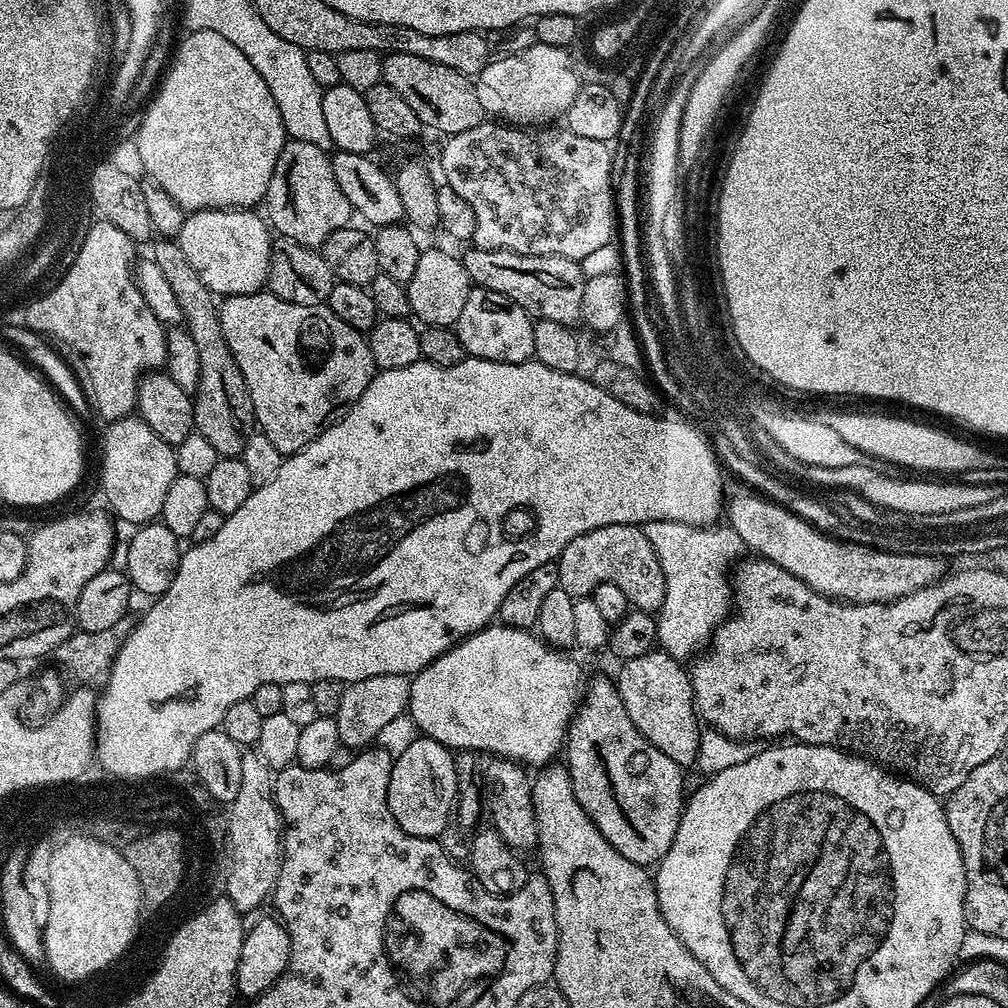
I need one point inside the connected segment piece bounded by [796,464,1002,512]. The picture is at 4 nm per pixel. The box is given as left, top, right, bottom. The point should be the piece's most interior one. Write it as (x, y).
(867, 483)

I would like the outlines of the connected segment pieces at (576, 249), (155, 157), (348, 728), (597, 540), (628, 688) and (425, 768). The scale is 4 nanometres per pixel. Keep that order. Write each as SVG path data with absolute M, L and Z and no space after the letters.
M485 122L474 126L474 130L462 130L462 134L454 134L443 142L444 149L440 152L440 168L444 171L443 183L449 184L466 203L474 210L474 234L471 243L477 248L486 250L506 250L527 256L561 256L574 261L581 261L586 254L594 254L601 246L613 243L614 229L618 220L614 215L614 172L612 176L612 152L607 143L594 138L582 138L582 134L574 134L567 126L539 126L529 130L527 127L509 126L504 122Z
M192 30L187 34L180 45L175 45L174 55L155 89L156 97L144 112L140 133L136 136L140 164L151 180L185 210L255 209L256 203L263 201L270 186L270 174L274 174L278 154L282 154L286 143L282 114L278 114L270 86L262 82L262 74L250 66L238 46L210 30Z
M378 674L375 678L362 678L347 685L334 717L341 745L351 750L369 747L378 738L378 730L383 730L393 718L407 713L411 689L411 679L402 674Z
M611 524L590 530L578 538L574 538L560 552L558 557L560 570L560 588L566 590L573 598L588 598L599 584L614 582L622 594L626 594L629 605L642 612L655 613L662 606L666 594L666 582L662 574L662 566L654 554L654 546L644 536L643 527L635 524Z
M653 650L638 658L630 658L623 661L619 667L620 673L614 676L614 683L622 698L622 706L626 706L626 714L630 714L630 722L634 722L636 729L654 746L658 746L658 750L662 750L666 758L674 758L674 762L681 766L695 765L702 724L696 714L689 669L663 650Z
M421 735L401 756L392 761L390 786L388 787L388 805L402 830L411 836L439 837L440 831L453 819L456 807L456 771L454 770L455 755L445 744L440 744L426 735Z

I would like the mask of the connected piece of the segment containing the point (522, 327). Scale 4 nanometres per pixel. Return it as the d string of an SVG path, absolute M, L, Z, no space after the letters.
M473 287L466 298L466 306L462 306L462 314L458 314L454 331L469 357L499 364L523 364L533 359L533 323L533 317L510 298L494 290Z

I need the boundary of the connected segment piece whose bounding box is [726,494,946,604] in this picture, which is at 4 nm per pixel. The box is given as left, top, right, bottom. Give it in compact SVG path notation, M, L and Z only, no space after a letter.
M760 494L752 496L736 496L727 501L726 524L742 538L745 549L755 554L761 560L769 560L782 570L794 574L794 578L802 578L806 586L824 596L831 596L834 600L842 600L850 604L886 604L906 594L916 592L919 588L925 588L935 584L945 575L945 561L938 556L911 556L908 552L889 552L876 546L845 542L840 538L833 538L829 533L820 531L815 524L810 524L788 511L783 504L775 500L765 498Z

